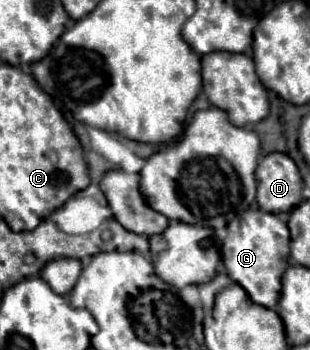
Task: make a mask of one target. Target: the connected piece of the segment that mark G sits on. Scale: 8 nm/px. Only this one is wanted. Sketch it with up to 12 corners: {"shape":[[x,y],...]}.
{"shape":[[249,208],[228,223],[227,276],[275,308],[289,228]]}

